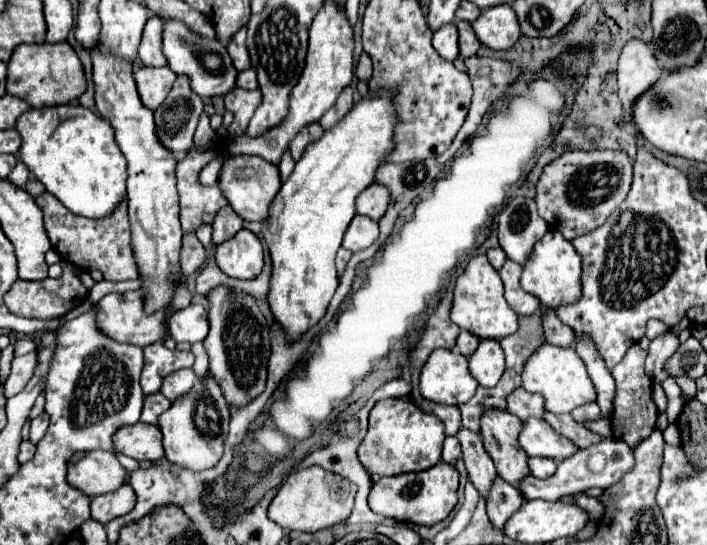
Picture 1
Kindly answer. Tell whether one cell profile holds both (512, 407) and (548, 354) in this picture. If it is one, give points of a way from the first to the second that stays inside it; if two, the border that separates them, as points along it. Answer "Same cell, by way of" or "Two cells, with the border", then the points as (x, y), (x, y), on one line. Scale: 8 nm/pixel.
Two cells, with the border (522, 387), (523, 389), (525, 389), (525, 391), (528, 391), (529, 393), (542, 395), (542, 398), (545, 398), (546, 410), (548, 412)

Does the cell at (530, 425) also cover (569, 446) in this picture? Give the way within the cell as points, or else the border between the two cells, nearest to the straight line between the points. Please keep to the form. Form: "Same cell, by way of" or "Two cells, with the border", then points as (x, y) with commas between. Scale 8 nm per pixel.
Same cell, by way of (547, 439)

